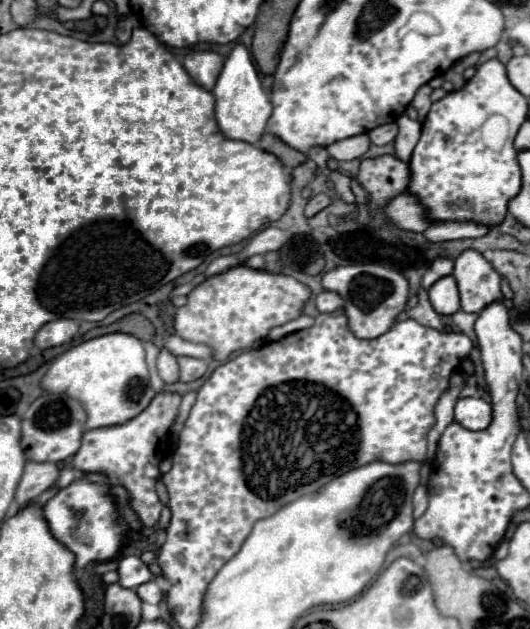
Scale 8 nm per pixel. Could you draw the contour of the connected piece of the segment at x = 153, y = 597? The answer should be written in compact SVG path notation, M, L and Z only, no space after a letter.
M147 581L147 583L139 585L139 587L137 587L137 595L139 595L145 603L153 603L153 605L161 603L163 597L165 597L165 595L161 593L161 587L157 585L157 581Z

